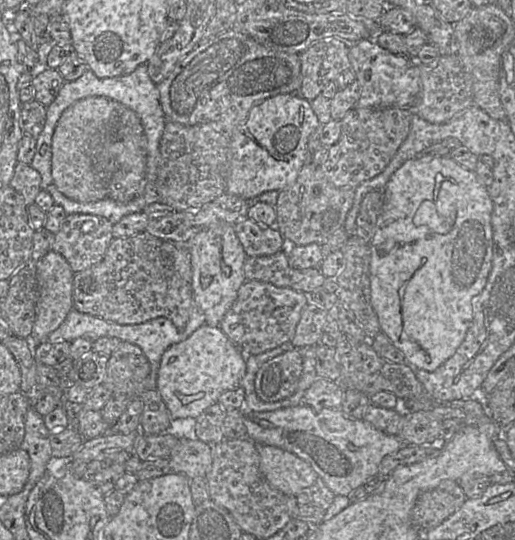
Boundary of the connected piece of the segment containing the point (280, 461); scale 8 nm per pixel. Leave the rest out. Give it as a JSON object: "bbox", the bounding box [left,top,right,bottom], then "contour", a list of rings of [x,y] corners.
{"bbox":[256,444,319,496],"contour":[[[256,444],[260,455],[260,470],[267,482],[283,494],[297,496],[300,492],[309,495],[309,487],[319,477],[314,469],[303,459],[279,447]]]}

